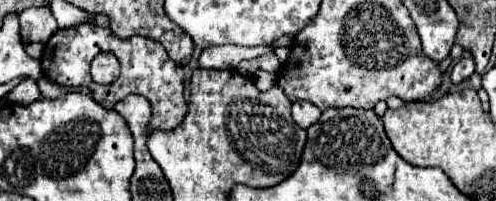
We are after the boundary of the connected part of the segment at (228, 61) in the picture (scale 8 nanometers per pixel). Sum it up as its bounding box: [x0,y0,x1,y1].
[200,45,272,69]

